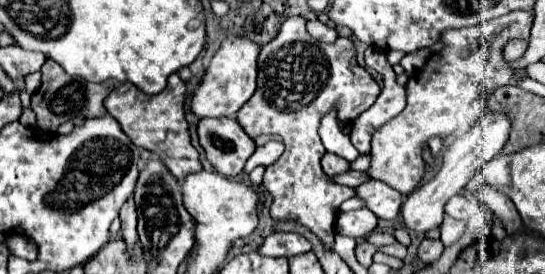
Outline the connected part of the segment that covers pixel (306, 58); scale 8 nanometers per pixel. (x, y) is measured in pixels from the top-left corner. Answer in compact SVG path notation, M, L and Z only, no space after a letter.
M303 16L287 18L275 40L261 48L257 92L237 112L237 122L251 138L275 134L281 136L285 144L281 158L273 162L263 176L263 184L273 196L273 220L297 220L327 246L333 246L333 226L339 206L357 192L355 188L335 184L321 170L325 148L319 138L319 124L331 108L337 108L341 122L353 122L373 106L379 92L381 88L371 74L357 64L353 42L337 38L335 44L319 44L307 34Z

